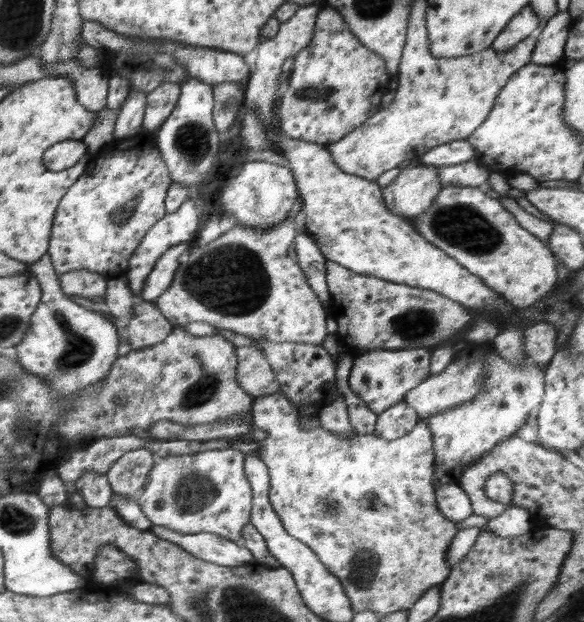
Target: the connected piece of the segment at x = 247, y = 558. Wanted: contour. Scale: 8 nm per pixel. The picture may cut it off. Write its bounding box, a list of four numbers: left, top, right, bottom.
[150,524,253,567]

